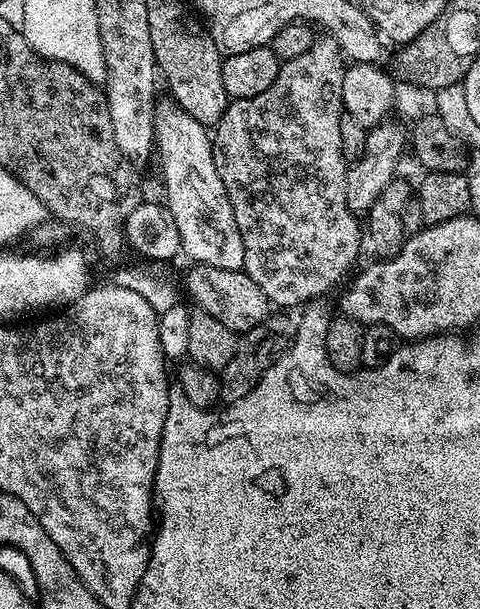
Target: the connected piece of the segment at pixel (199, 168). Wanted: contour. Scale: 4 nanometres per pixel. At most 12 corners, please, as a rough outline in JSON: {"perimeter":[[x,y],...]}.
{"perimeter":[[156,116],[181,252],[226,270],[244,243],[207,126]]}

